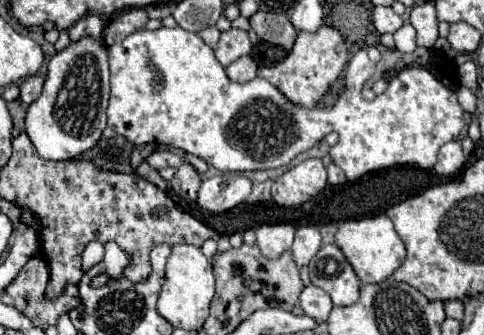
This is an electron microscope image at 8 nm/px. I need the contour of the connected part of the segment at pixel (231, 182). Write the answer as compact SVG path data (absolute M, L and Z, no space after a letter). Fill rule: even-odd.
M220 174L202 182L196 202L204 210L220 214L244 202L250 190L252 182L244 174Z

